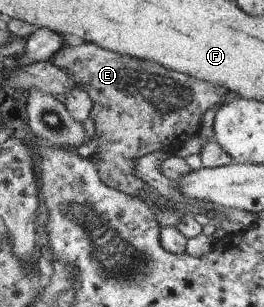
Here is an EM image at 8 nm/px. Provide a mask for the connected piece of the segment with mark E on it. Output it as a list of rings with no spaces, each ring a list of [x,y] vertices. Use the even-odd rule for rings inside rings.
[[[88,42],[60,48],[49,62],[72,75],[92,99],[89,117],[95,123],[98,137],[95,165],[100,179],[108,187],[136,195],[145,202],[153,189],[136,177],[136,161],[160,151],[176,156],[183,143],[199,133],[204,113],[220,105],[229,93],[222,85],[166,69],[153,61],[138,61]]]

